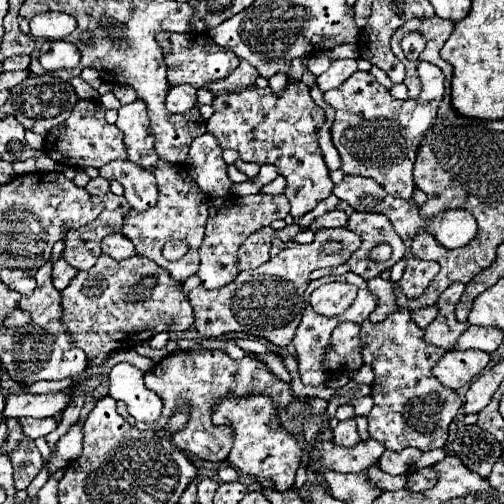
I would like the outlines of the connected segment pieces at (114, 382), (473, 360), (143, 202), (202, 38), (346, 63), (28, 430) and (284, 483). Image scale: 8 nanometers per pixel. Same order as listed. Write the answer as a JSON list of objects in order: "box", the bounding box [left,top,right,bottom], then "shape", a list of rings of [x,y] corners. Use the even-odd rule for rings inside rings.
[{"box":[110,362,162,422],"shape":[[[120,362],[116,364],[110,374],[110,396],[114,400],[122,400],[128,406],[128,412],[138,420],[138,422],[156,422],[160,418],[162,410],[162,400],[156,396],[152,390],[144,386],[142,380],[144,372],[134,368],[132,364]]]},{"box":[432,350,490,390],"shape":[[[450,350],[432,368],[432,374],[448,388],[458,390],[472,382],[490,362],[490,356],[482,350]]]},{"box":[100,160,158,212],"shape":[[[130,160],[112,162],[100,168],[100,174],[108,180],[118,180],[126,190],[126,200],[136,212],[144,212],[158,202],[158,186],[156,178],[148,176],[148,172],[140,172],[136,164]]]},{"box":[156,30,240,88],"shape":[[[190,30],[186,34],[164,32],[156,40],[160,42],[160,46],[164,50],[170,86],[190,84],[194,88],[202,88],[206,82],[220,80],[220,78],[228,76],[228,72],[232,72],[240,64],[238,56],[232,50],[214,44],[214,40],[208,34],[202,34],[202,32],[196,32],[196,30]]]},{"box":[318,60,356,92],"shape":[[[334,60],[332,66],[318,76],[318,88],[322,92],[338,88],[342,82],[346,82],[356,72],[356,60]]]},{"box":[20,417,57,440],"shape":[[[23,417],[20,418],[20,424],[22,424],[22,432],[24,432],[24,436],[28,436],[28,438],[33,440],[39,437],[45,437],[57,428],[56,421],[53,417],[43,419]]]},{"box":[212,396,304,490],"shape":[[[224,396],[212,408],[212,424],[232,426],[234,444],[228,454],[228,462],[248,474],[248,476],[264,476],[276,482],[276,490],[286,490],[294,484],[294,474],[304,456],[302,444],[294,434],[286,432],[278,420],[278,408],[270,396]]]}]

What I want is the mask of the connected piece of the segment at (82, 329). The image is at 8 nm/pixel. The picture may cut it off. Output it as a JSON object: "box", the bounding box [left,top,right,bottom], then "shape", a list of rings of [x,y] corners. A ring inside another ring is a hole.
{"box":[62,254,194,360],"shape":[[[106,254],[98,258],[92,270],[78,272],[72,284],[62,292],[64,324],[78,348],[92,360],[96,354],[128,350],[140,342],[148,342],[158,332],[182,332],[194,324],[194,310],[188,296],[182,292],[182,284],[176,282],[168,270],[144,256],[132,256],[124,262],[114,262]],[[152,276],[156,286],[144,300],[134,296],[136,284],[142,278]]]}

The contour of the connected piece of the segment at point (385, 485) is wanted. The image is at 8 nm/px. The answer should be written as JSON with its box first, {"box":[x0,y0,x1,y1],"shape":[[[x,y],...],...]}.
{"box":[368,466,406,490],"shape":[[[378,466],[370,468],[368,474],[370,474],[370,480],[372,480],[378,488],[382,488],[382,490],[400,490],[400,488],[404,488],[404,484],[406,484],[406,476],[388,476],[388,474],[380,472]]]}

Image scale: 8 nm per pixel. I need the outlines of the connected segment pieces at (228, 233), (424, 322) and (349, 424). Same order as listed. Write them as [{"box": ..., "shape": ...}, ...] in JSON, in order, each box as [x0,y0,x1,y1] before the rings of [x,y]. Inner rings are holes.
[{"box":[198,194,290,288],"shape":[[[256,194],[256,196],[226,196],[220,200],[210,200],[210,218],[206,224],[206,236],[198,248],[200,254],[200,268],[198,276],[202,280],[204,288],[220,288],[230,284],[238,276],[238,248],[244,244],[244,240],[258,232],[264,226],[270,226],[274,220],[282,220],[290,208],[288,198],[282,196],[270,196],[270,194]]]},{"box":[412,306,438,328],"shape":[[[428,306],[428,308],[414,310],[414,312],[412,312],[412,318],[414,318],[414,322],[416,322],[420,328],[426,328],[428,324],[432,324],[432,320],[436,318],[436,314],[438,314],[438,308],[436,308],[436,306]]]},{"box":[334,418,360,448],"shape":[[[354,418],[338,422],[338,426],[334,428],[334,442],[338,446],[344,446],[344,448],[352,448],[352,446],[356,446],[360,442]]]}]

